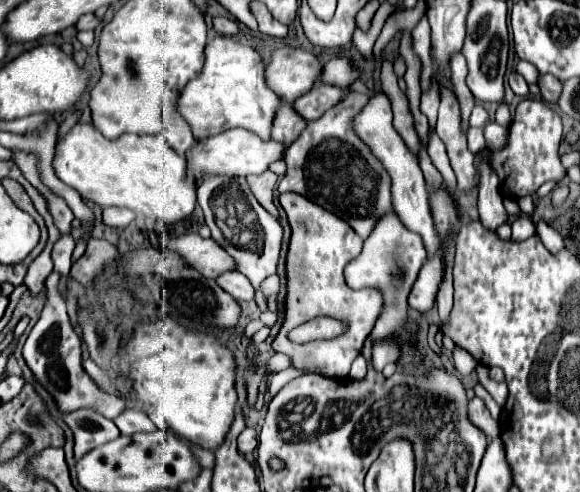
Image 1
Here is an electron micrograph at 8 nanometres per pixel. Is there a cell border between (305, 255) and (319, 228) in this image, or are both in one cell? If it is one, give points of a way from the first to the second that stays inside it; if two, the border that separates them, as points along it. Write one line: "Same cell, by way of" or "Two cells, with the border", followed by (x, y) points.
Same cell, by way of (312, 242)

